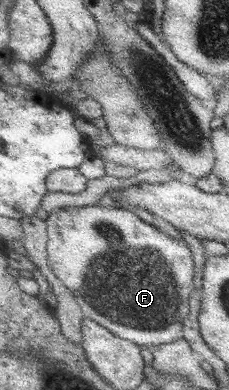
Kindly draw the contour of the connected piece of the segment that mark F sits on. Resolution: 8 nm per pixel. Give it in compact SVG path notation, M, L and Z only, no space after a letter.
M110 202L97 205L96 207L68 207L56 209L47 219L49 224L49 261L54 272L62 279L62 282L75 294L85 314L109 328L114 334L126 340L135 342L148 348L150 345L168 344L184 338L184 320L190 316L190 302L196 288L196 260L192 248L182 240L176 240L170 234L162 232L160 228L154 228L141 216L138 216L130 208L120 208Z

